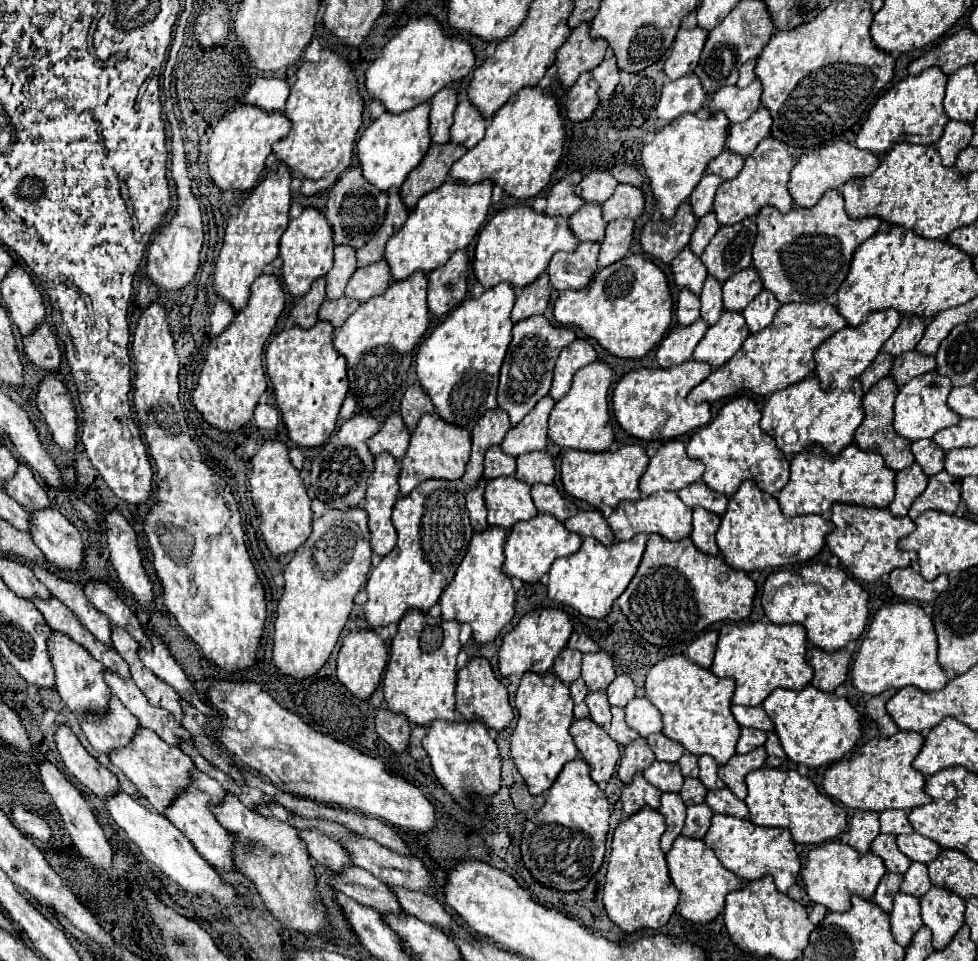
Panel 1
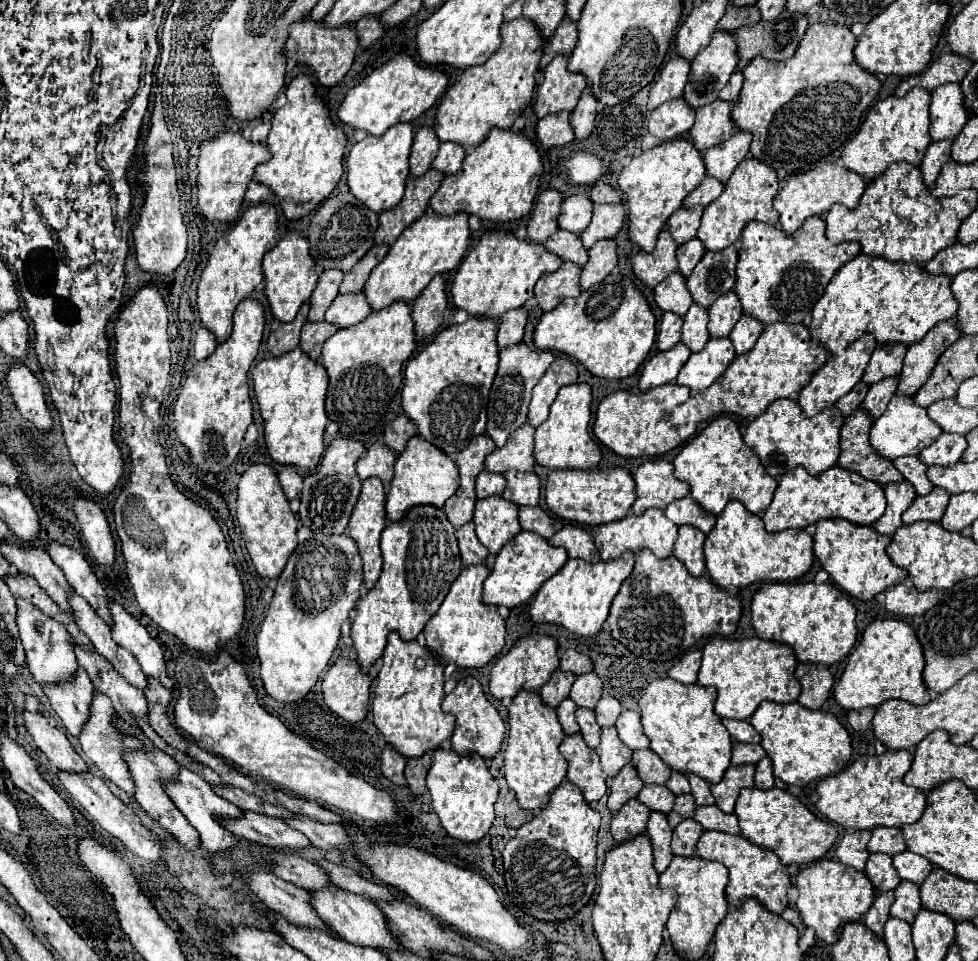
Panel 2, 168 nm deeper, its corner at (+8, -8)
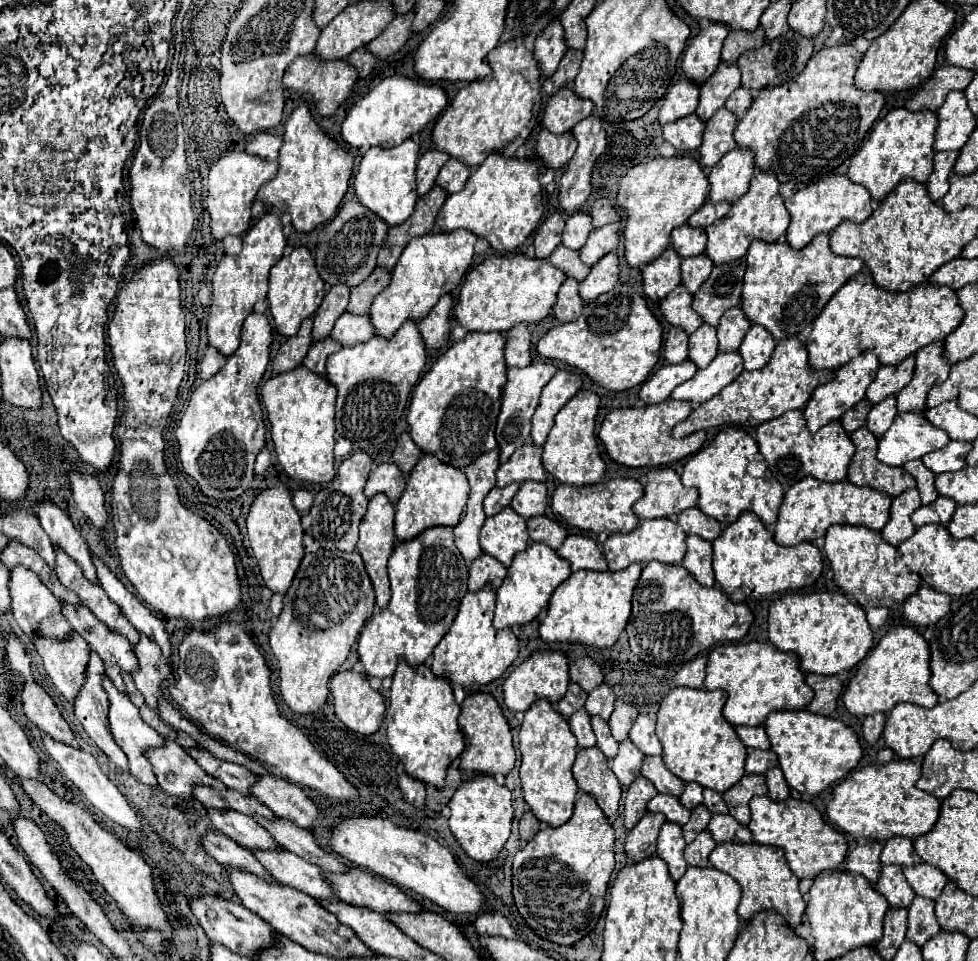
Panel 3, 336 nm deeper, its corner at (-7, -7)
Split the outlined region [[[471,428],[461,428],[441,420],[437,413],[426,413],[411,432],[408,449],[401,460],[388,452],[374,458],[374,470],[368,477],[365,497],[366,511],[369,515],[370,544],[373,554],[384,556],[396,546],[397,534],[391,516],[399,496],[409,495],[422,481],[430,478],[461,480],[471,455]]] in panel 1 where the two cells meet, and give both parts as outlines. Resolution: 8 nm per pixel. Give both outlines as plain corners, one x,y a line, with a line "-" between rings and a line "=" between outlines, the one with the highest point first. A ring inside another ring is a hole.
426,413
411,432
408,449
399,460
401,472
398,478
400,496
409,495
422,481
430,478
461,480
471,455
471,428
461,428
441,420
437,413
=
380,453
380,456
375,456
374,458
374,470
367,481
364,508
366,508
369,515
370,544
373,554
381,558
384,558
386,554
390,553
397,543
397,534
394,524
392,524
391,516
394,504
396,504
400,496
398,483
400,472
401,464
399,464
399,460
396,460
391,453

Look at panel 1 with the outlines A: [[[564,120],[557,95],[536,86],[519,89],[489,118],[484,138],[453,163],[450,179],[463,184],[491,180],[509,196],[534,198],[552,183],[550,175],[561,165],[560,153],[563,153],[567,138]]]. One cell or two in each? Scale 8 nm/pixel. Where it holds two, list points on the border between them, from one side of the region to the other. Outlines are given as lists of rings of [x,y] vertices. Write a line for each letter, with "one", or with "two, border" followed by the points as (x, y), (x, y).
A: one

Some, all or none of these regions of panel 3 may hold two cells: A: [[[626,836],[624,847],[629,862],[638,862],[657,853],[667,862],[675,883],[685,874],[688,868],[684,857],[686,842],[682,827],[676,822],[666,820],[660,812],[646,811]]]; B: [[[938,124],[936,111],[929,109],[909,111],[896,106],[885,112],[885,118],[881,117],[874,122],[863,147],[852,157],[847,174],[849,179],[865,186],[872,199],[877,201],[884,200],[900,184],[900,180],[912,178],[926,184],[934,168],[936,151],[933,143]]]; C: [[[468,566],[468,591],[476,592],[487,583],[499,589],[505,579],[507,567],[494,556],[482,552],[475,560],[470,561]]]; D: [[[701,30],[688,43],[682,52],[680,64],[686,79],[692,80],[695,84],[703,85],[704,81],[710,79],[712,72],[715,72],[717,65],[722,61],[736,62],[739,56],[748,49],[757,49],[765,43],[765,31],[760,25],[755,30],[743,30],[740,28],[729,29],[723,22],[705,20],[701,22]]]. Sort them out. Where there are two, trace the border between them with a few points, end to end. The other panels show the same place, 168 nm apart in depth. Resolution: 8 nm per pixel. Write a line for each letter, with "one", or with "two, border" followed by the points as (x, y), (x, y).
A: two, border (666, 820), (658, 831), (656, 852)
B: one
C: one
D: two, border (730, 29), (724, 37), (720, 51), (722, 60)

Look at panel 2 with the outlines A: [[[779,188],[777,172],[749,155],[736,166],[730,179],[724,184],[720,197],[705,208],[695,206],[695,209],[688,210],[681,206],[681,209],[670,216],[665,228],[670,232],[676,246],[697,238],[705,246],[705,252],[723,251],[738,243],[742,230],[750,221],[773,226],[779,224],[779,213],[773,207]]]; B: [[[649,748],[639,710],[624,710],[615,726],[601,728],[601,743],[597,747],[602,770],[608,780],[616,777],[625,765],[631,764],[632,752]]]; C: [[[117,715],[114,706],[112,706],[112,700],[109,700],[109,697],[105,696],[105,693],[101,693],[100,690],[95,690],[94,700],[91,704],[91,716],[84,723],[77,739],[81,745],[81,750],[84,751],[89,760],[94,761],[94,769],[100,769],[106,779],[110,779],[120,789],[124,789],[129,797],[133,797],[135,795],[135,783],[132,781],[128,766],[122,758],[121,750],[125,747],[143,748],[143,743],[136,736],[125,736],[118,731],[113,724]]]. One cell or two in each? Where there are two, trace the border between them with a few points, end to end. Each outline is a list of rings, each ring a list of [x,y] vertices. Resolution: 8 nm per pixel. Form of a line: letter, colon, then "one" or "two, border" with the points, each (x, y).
A: two, border (703, 208), (700, 222), (697, 226), (696, 237)
B: two, border (615, 725), (617, 736), (632, 751)
C: one

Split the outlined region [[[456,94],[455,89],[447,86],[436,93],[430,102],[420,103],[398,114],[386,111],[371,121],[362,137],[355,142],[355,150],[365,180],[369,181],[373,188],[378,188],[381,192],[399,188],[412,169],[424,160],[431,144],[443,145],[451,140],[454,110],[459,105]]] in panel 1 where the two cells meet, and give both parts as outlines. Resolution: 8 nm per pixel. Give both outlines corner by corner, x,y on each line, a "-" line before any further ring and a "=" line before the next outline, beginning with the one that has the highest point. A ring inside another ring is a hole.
450,86
444,87
430,100
431,110
429,114
429,133
432,144
443,145
451,140
451,128
453,124
454,110
457,101
457,91
=
424,102
398,114
386,111
374,121
372,120
370,126
362,133
362,137
355,142
362,173
373,188
378,188
381,192
399,188
412,169
424,160
432,144
429,133
430,110
430,103

